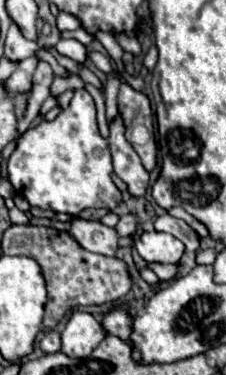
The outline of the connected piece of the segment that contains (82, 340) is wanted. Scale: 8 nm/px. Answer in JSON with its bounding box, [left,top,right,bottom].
[62,311,106,359]

